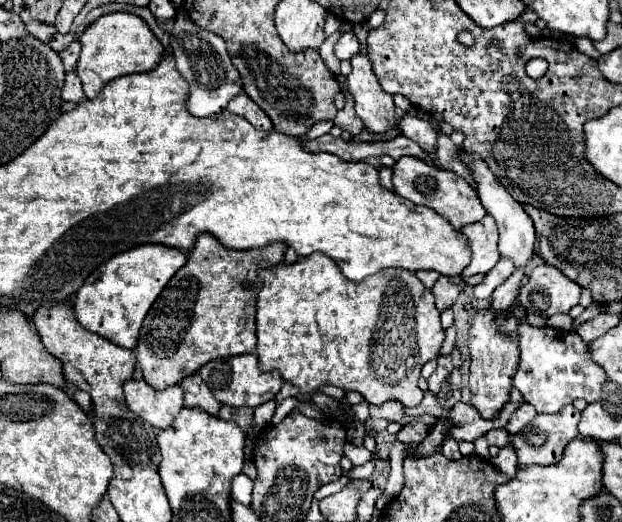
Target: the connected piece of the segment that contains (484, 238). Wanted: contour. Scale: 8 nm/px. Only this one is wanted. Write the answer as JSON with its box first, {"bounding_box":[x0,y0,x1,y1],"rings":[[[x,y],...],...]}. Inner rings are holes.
{"bounding_box":[460,215,500,279],"rings":[[[490,215],[484,217],[484,221],[466,225],[462,233],[468,239],[468,245],[472,249],[470,265],[460,273],[460,279],[466,279],[476,273],[488,273],[500,259],[498,255],[498,229]]]}

